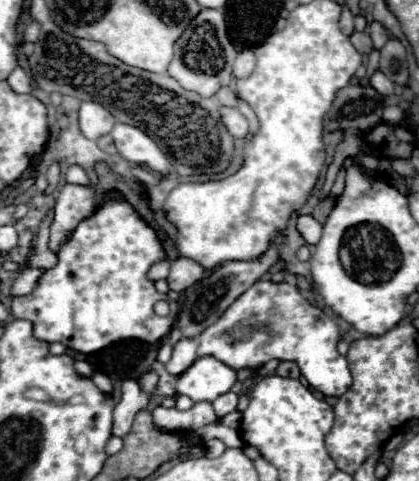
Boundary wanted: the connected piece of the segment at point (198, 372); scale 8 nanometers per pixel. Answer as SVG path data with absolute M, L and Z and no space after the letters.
M212 356L198 358L182 376L178 376L178 380L174 380L160 362L154 362L152 370L160 374L158 394L170 396L170 392L178 392L190 396L194 402L212 402L230 392L236 382L236 370Z

